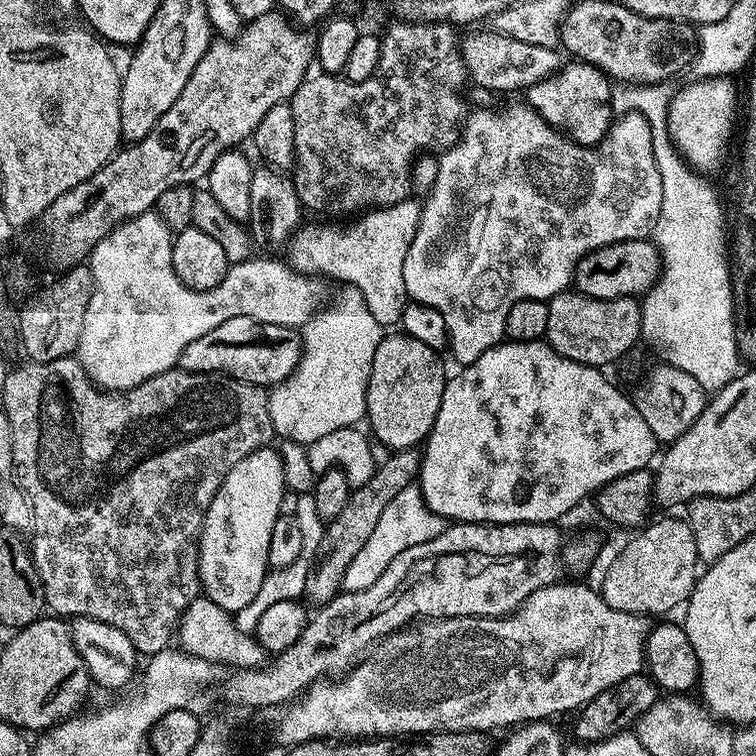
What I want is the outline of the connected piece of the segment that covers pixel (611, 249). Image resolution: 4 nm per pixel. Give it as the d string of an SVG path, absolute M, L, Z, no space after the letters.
M651 239L614 242L581 258L576 267L574 288L581 296L595 300L613 300L627 296L640 298L656 285L661 267L660 252Z

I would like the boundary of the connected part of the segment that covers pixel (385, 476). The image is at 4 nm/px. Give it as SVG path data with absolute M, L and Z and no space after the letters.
M402 448L393 451L389 456L392 457L385 464L383 461L365 484L353 487L352 497L346 502L342 514L338 514L338 518L327 521L320 550L304 591L309 605L323 606L340 595L342 578L346 578L346 570L350 562L354 562L358 550L366 546L367 539L374 532L374 526L378 524L378 518L382 518L382 510L386 510L386 506L394 502L396 495L402 494L402 490L406 490L406 486L413 484L419 477L421 453L416 448Z

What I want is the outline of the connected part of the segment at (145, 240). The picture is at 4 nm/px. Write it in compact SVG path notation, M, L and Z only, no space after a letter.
M153 210L122 222L110 234L106 234L98 246L94 246L90 257L94 291L90 306L86 306L86 318L82 322L78 359L86 374L101 390L125 392L128 388L177 367L182 350L186 350L194 338L202 338L202 334L214 330L214 326L222 326L222 322L230 318L245 316L263 324L299 329L325 303L325 281L297 272L283 259L249 258L241 264L231 265L226 278L217 288L208 288L205 292L188 288L174 270L173 239L173 229L161 218L159 211Z

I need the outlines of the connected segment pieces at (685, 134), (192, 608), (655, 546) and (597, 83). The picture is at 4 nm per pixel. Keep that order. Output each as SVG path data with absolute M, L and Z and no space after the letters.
M727 75L697 79L696 84L677 91L668 107L668 133L672 144L698 173L713 174L724 164L736 104L736 88L731 82Z
M205 596L197 597L181 616L178 644L187 655L215 664L234 664L232 666L237 669L257 668L268 660L268 653L257 643L255 637L251 633L238 630L235 617Z
M684 518L655 520L641 527L633 535L637 536L613 558L612 565L604 576L604 585L599 585L598 588L606 606L652 617L659 612L668 612L671 608L679 609L691 596L698 579L696 564L701 563L701 558L698 546L694 546L694 534L688 521Z
M565 63L560 71L555 72L550 78L527 89L526 103L547 124L563 132L575 144L591 146L608 133L608 128L614 119L611 105L614 84L609 77L592 64L568 63Z

